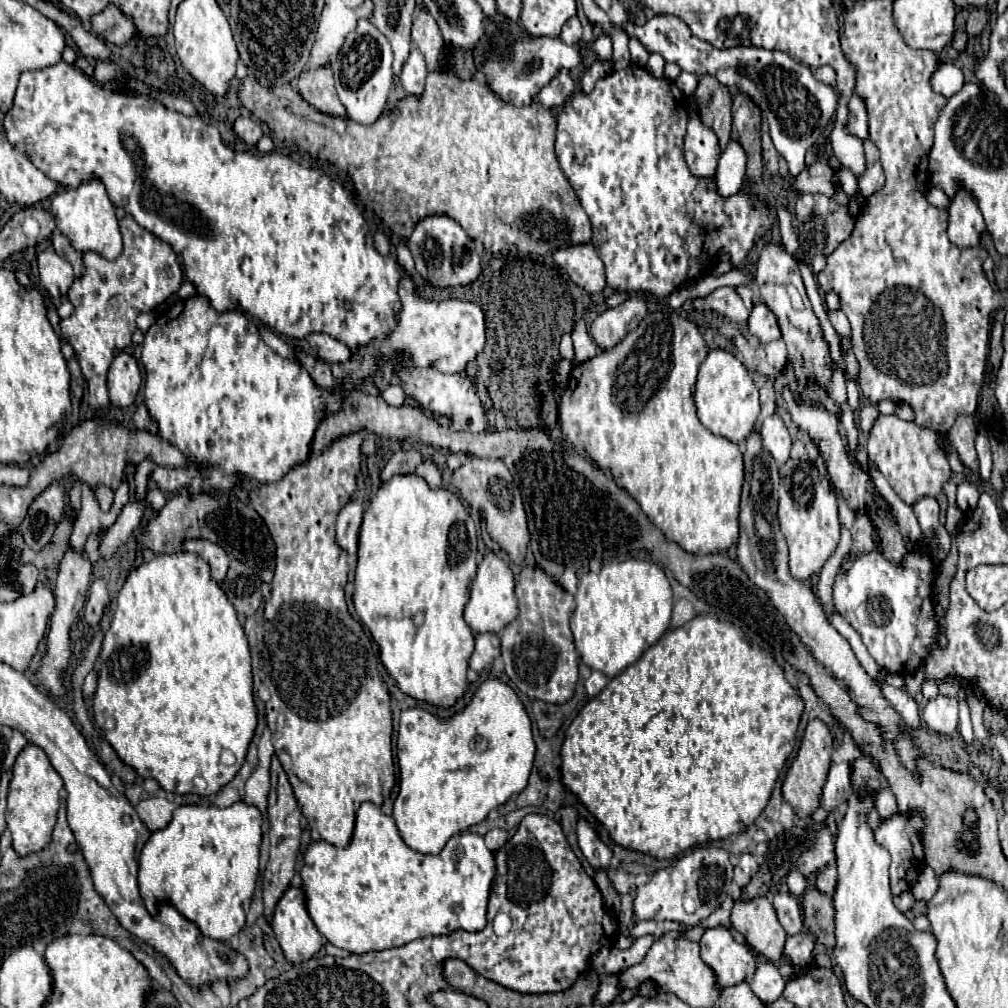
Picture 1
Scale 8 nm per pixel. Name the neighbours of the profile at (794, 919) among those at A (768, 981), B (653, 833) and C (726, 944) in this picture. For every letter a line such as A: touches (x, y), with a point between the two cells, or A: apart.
A: apart
B: apart
C: apart

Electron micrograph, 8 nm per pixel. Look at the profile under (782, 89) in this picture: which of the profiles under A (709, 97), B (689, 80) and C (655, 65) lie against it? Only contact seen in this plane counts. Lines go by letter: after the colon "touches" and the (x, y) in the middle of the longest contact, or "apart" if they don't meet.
A: touches (716, 79)
B: touches (691, 73)
C: touches (660, 55)

